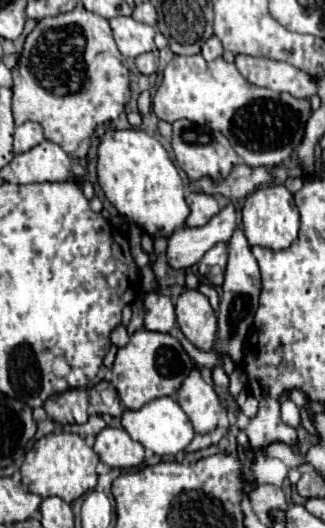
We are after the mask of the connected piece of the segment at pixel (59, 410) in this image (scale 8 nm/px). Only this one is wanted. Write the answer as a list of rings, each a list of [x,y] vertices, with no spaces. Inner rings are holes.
[[[72,388],[44,402],[50,420],[58,424],[83,424],[88,421],[89,395],[87,389]]]

